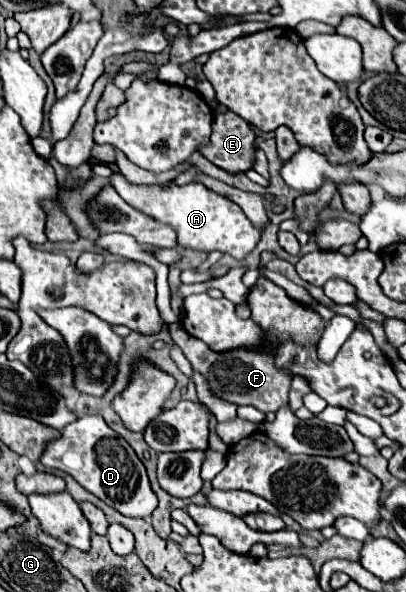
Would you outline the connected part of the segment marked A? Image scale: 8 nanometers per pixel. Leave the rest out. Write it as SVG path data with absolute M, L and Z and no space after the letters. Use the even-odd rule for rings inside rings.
M114 172L110 176L110 184L130 206L170 226L178 236L178 248L190 248L204 254L220 250L236 260L244 260L260 242L260 230L248 220L242 208L230 198L208 190L200 182L190 182L184 186L178 186L172 180L166 184L132 184L122 172Z

